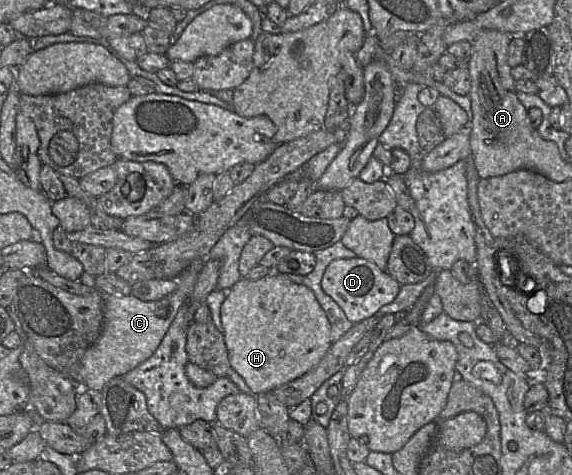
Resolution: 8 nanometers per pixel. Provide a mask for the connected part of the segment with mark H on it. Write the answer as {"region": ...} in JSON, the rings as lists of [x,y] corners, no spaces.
{"region":[[[286,274],[267,275],[258,280],[242,277],[229,289],[220,312],[229,362],[255,396],[272,392],[276,387],[306,374],[318,365],[332,344],[330,323],[314,292],[294,283]]]}

